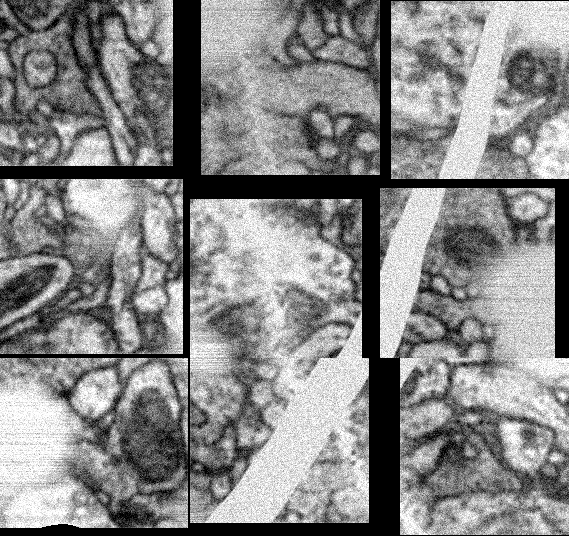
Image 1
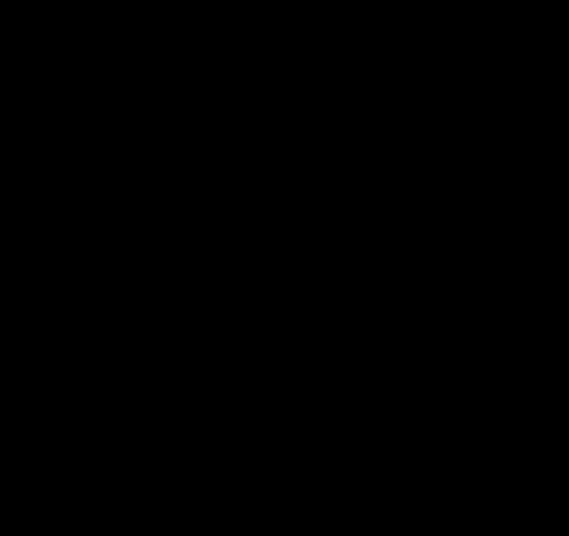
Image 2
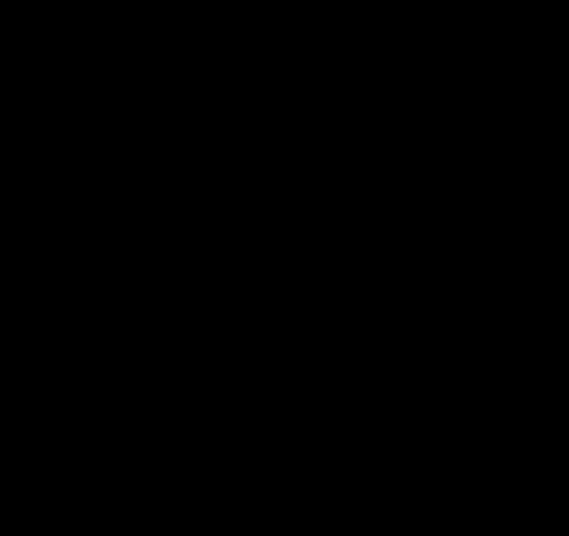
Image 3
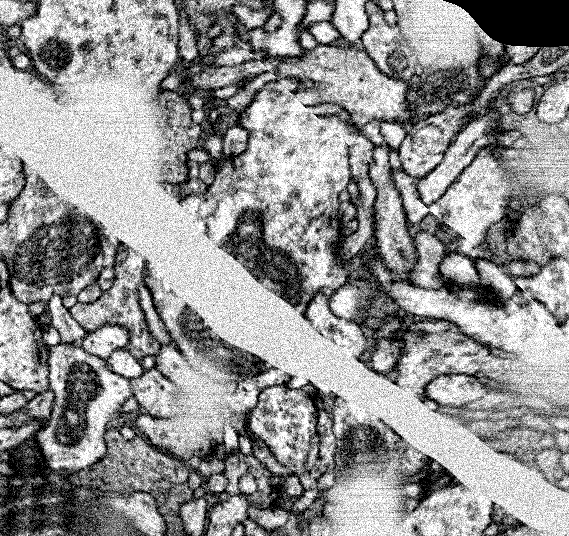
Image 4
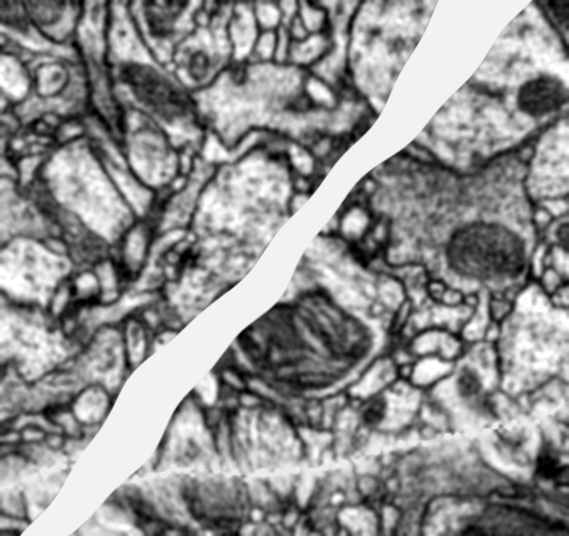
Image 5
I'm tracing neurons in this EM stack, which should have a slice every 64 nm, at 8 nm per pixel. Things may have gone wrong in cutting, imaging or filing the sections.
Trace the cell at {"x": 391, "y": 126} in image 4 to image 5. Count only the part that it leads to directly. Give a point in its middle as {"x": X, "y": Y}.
{"x": 185, "y": 156}

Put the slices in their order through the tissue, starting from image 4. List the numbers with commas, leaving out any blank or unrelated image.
4, 5, 1

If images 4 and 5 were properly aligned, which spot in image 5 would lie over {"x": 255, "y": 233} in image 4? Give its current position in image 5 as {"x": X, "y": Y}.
{"x": 306, "y": 300}

